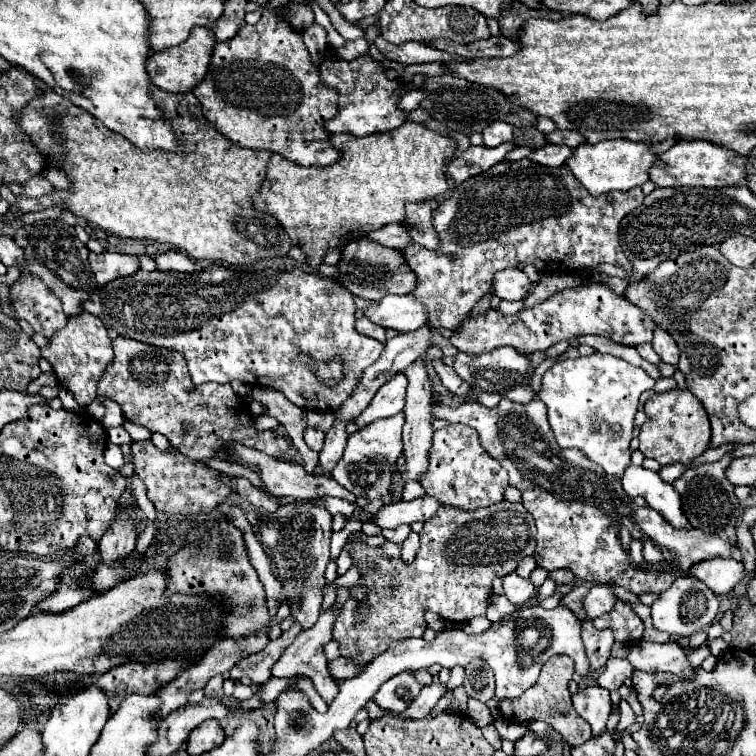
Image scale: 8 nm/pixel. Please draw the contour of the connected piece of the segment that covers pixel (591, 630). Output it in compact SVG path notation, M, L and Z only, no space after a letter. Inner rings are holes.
M586 619L582 623L582 641L586 647L586 655L590 661L590 669L588 669L588 677L596 675L608 661L610 649L614 645L614 637L610 629L602 629L598 631L590 619Z

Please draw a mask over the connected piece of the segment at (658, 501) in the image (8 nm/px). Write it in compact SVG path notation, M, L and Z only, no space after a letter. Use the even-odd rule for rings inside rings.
M630 465L622 475L622 487L630 497L642 495L646 503L656 509L672 527L690 529L678 491L670 483L664 483L658 473Z

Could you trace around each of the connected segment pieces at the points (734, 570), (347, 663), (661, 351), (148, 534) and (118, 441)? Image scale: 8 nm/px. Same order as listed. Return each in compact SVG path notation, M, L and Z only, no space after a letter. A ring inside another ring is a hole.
M722 557L704 559L696 565L692 565L688 575L694 579L700 579L716 595L730 593L740 581L744 581L744 583L750 581L750 575L744 569L744 563L740 563L736 559L722 559Z
M338 657L338 659L328 661L328 671L330 671L332 679L344 681L344 679L350 679L350 677L358 675L358 673L362 671L362 667L358 667L352 659L342 659L342 657Z
M660 327L654 329L652 347L654 347L654 351L660 355L660 361L662 361L662 363L670 363L670 365L676 365L676 363L678 363L680 351L678 351L674 339L670 339L670 335L666 335L666 331L662 331Z
M148 522L146 529L139 535L136 542L135 549L139 554L144 555L146 553L146 550L150 547L155 538L155 531L153 523Z
M123 426L107 428L106 434L107 434L108 442L119 446L123 444L131 445L133 442L132 438L127 433L127 431L123 428Z

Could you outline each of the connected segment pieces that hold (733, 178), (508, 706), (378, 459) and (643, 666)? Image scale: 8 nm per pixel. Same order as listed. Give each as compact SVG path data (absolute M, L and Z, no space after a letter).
M682 141L670 147L666 153L660 155L660 161L666 163L666 167L652 167L650 179L658 187L728 187L728 185L740 185L746 177L744 169L752 163L750 157L742 157L726 147L708 143L708 141Z
M556 655L554 659L548 659L546 665L542 665L540 677L536 681L534 687L530 687L528 691L524 691L518 699L508 699L502 701L500 713L506 721L510 723L528 723L528 721L546 721L550 723L556 731L562 731L562 737L574 747L574 745L582 745L584 741L588 741L590 735L590 725L574 711L572 707L572 699L568 693L568 681L574 675L574 661L566 659L564 655Z
M398 413L386 419L376 419L364 429L352 433L348 437L348 445L344 449L342 459L332 469L332 479L336 479L342 487L356 493L358 497L364 497L364 495L368 497L370 503L366 511L370 513L384 507L380 499L390 493L390 479L392 479L390 465L394 467L396 459L402 453L402 425L404 425L404 413Z
M638 641L632 645L628 661L634 669L646 673L670 673L684 681L694 679L694 667L690 665L686 651L676 643L648 643Z

